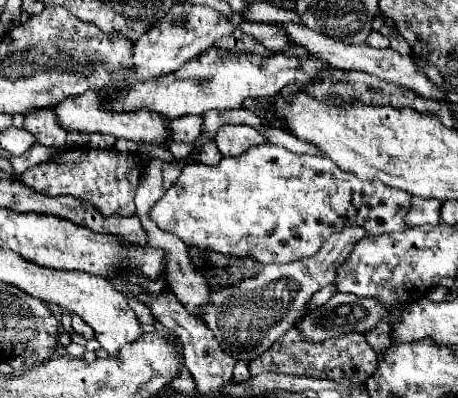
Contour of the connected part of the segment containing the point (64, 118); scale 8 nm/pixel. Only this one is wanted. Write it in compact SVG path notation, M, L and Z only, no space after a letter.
M82 93L80 97L62 101L60 105L56 105L54 115L58 125L68 133L108 133L108 135L124 137L136 143L156 143L156 145L162 145L168 139L164 121L158 113L152 113L148 109L112 111L104 105L104 97L96 97L96 93Z

